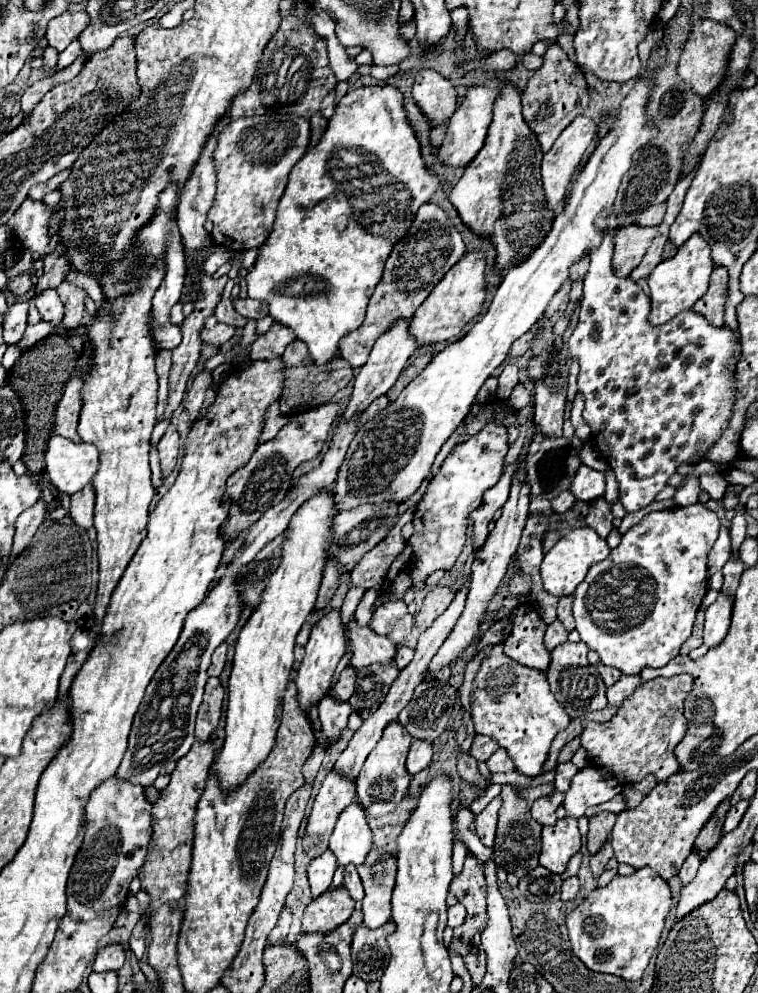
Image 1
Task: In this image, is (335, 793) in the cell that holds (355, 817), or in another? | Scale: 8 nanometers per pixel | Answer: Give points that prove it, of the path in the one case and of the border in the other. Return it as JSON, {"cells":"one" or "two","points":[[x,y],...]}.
{"cells":"two","points":[[329,849],[329,840],[341,812],[356,801]]}

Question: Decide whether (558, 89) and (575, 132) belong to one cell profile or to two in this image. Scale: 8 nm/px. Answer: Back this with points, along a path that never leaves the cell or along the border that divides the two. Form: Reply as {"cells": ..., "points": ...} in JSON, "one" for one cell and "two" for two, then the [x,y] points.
{"cells":"two","points":[[544,153],[551,150],[561,132],[577,116],[586,113]]}

